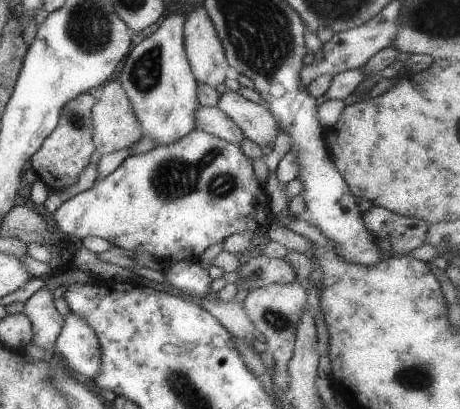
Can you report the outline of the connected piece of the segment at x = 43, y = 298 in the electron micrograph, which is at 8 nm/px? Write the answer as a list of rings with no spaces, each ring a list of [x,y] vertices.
[[[50,287],[37,289],[24,302],[21,311],[31,323],[31,339],[28,347],[43,349],[46,356],[54,353],[54,342],[63,325],[63,317],[57,313],[50,292],[52,292]]]

